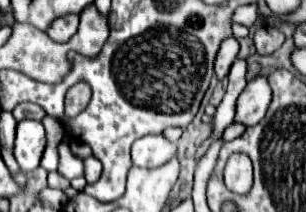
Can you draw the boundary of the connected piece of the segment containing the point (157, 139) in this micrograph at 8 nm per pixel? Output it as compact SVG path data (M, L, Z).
M149 134L149 136L139 138L133 144L131 156L133 156L135 166L157 168L157 166L165 164L165 160L169 160L169 156L173 156L175 150L177 150L177 146L173 142L169 142L163 134Z

